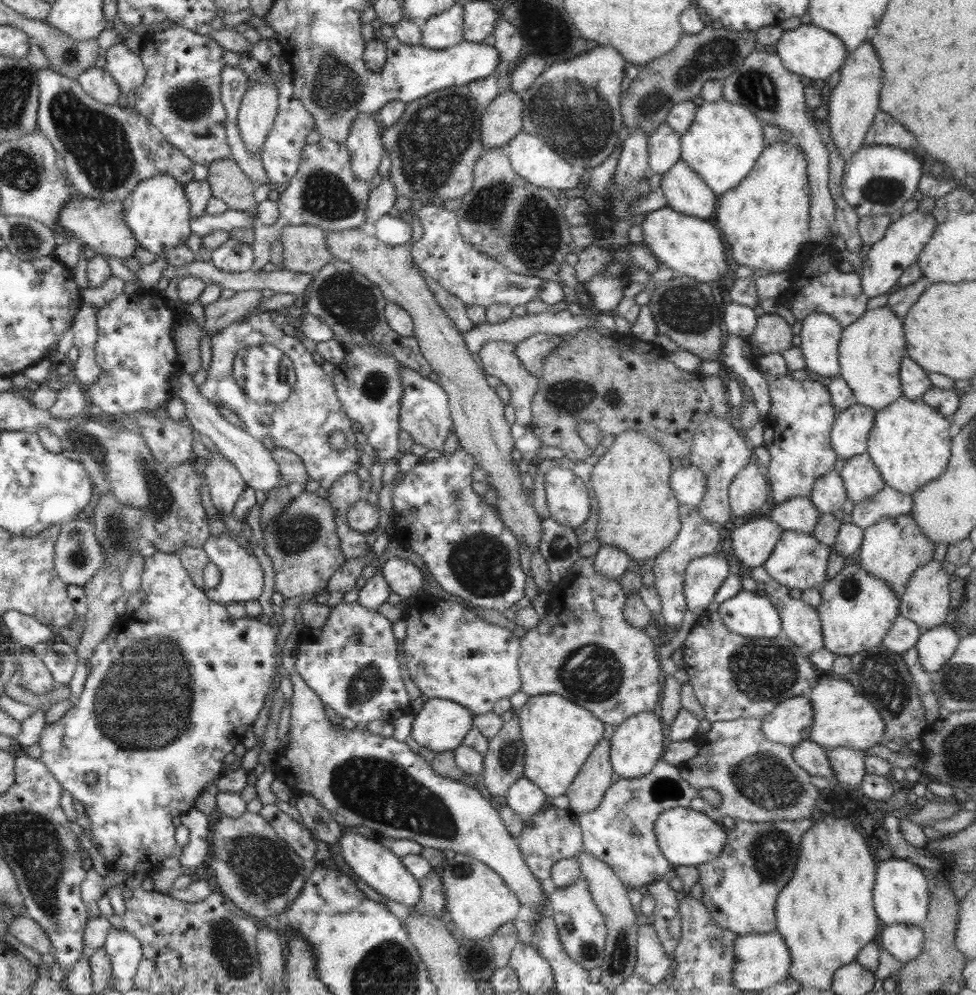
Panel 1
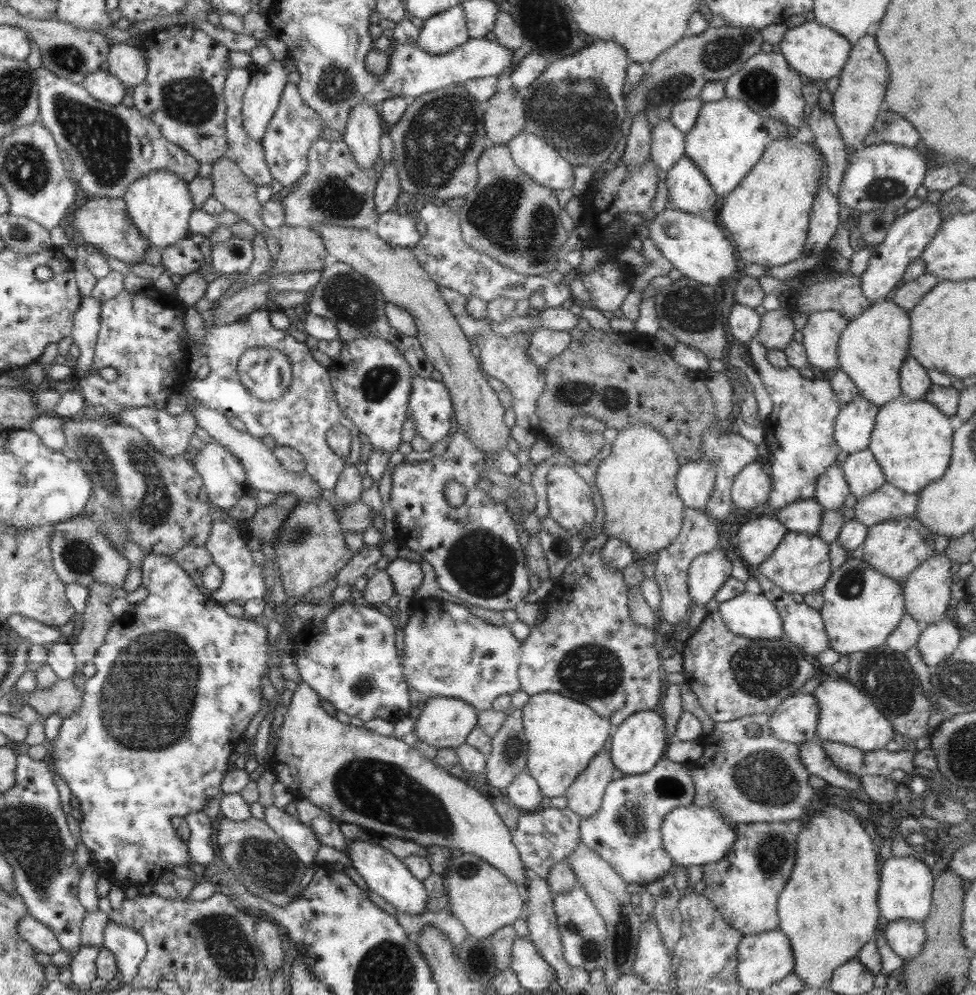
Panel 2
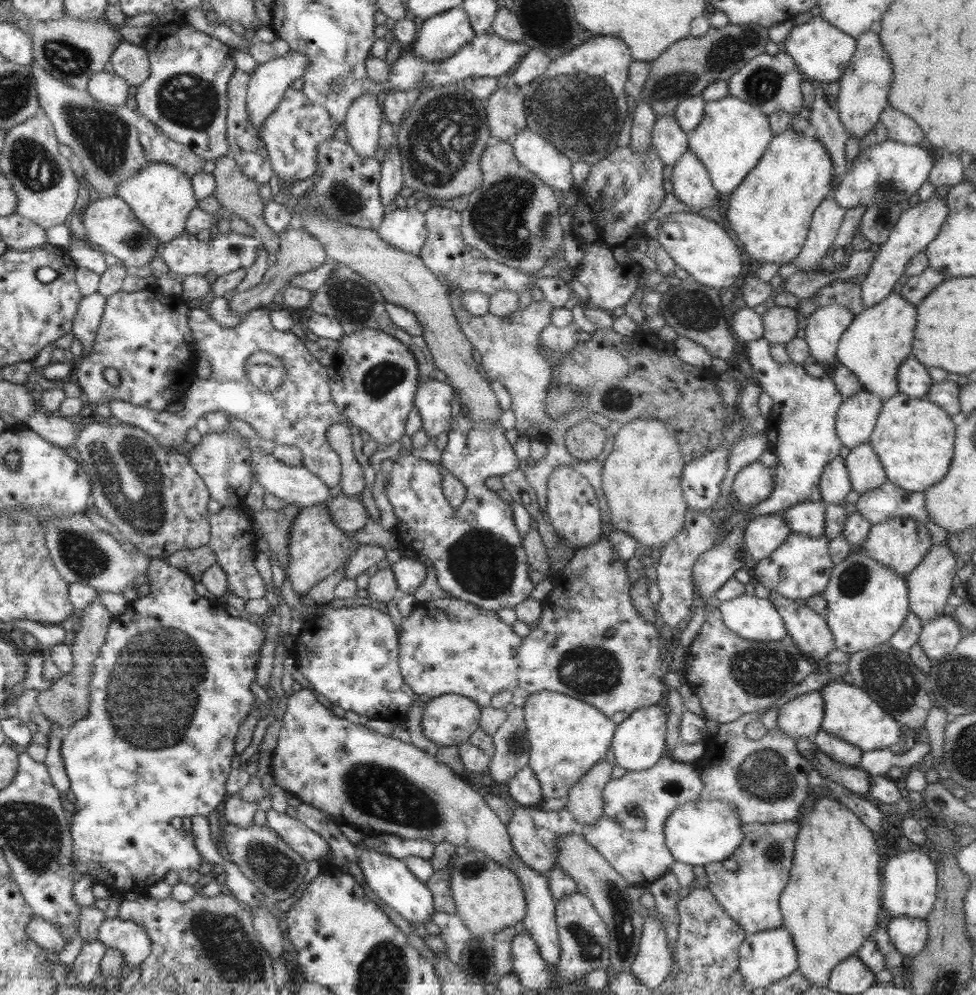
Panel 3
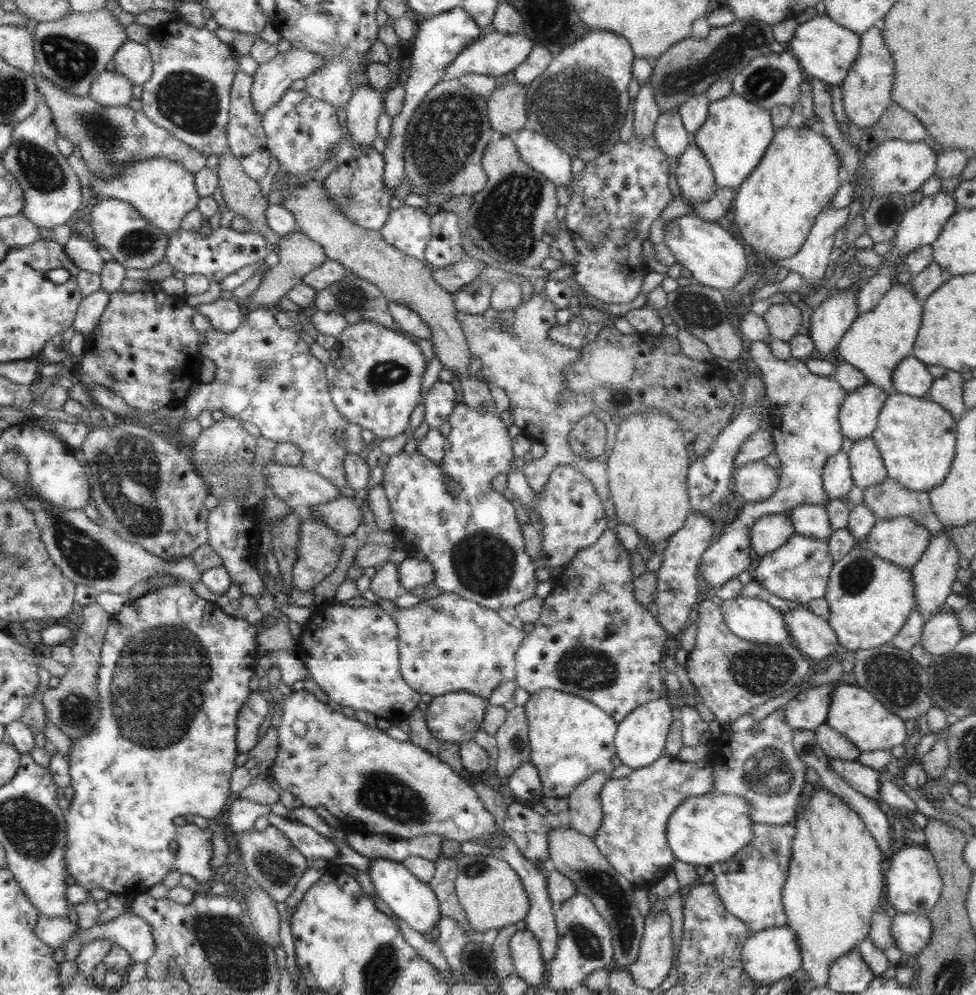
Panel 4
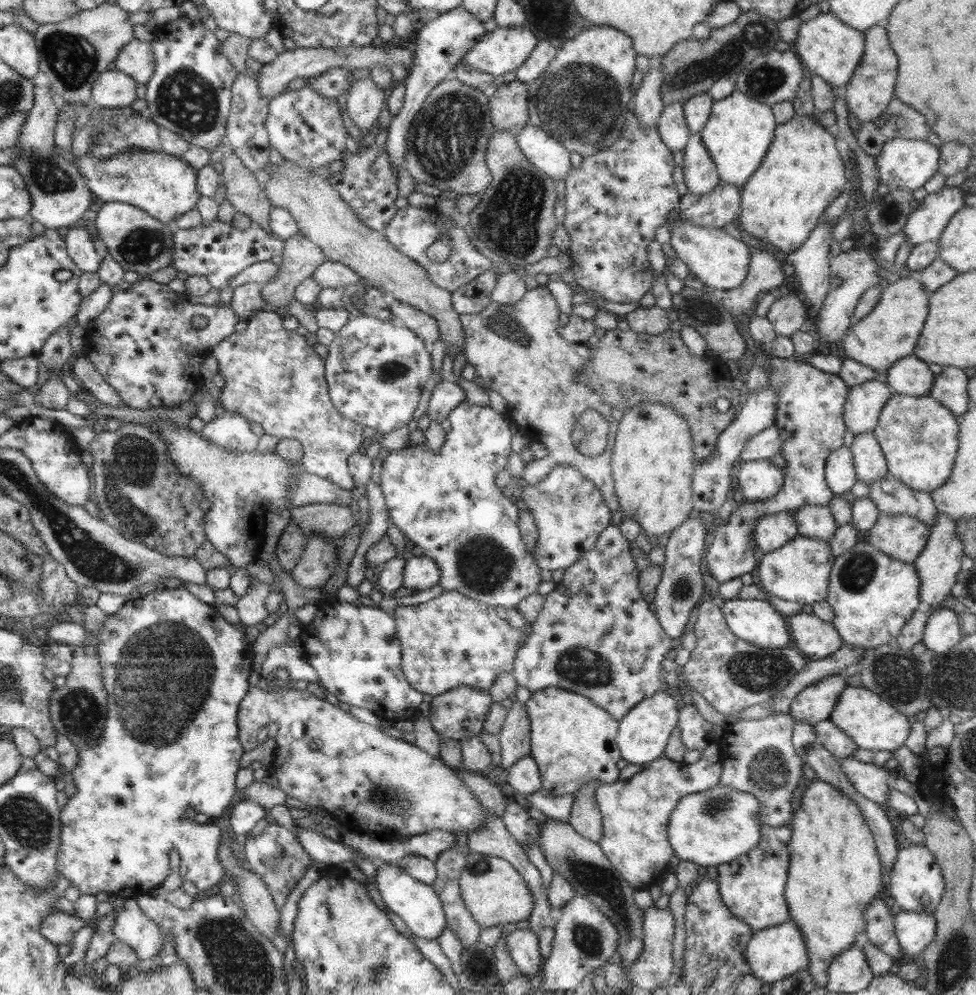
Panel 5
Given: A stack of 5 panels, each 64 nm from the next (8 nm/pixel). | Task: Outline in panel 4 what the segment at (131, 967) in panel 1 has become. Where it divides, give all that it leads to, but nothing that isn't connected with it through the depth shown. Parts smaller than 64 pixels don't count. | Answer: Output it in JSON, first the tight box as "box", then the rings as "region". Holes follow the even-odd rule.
{"box":[78,903,156,962],"region":[[[130,903],[127,904],[123,914],[104,924],[98,923],[88,929],[80,928],[78,931],[80,944],[84,946],[96,939],[108,939],[110,943],[118,943],[128,951],[132,962],[146,962],[156,948],[152,927],[146,919],[142,919],[128,908]]]}

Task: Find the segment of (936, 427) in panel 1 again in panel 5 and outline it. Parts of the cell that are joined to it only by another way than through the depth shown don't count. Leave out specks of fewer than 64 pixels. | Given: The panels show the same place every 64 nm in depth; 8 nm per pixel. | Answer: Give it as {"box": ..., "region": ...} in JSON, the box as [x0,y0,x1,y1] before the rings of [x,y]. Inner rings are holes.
{"box":[874,392,958,493],"region":[[[894,392],[878,418],[874,435],[886,457],[887,470],[900,482],[927,493],[950,478],[958,450],[958,417],[929,395],[907,396]]]}

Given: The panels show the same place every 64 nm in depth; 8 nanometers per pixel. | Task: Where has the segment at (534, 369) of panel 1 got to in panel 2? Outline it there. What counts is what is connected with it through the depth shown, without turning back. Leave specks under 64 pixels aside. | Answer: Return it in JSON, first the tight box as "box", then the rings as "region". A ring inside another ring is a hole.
{"box":[528,327,576,369],"region":[[[538,327],[530,338],[528,353],[534,359],[534,363],[545,369],[552,357],[564,352],[570,342],[576,337],[575,329],[570,331],[558,331],[550,328]]]}

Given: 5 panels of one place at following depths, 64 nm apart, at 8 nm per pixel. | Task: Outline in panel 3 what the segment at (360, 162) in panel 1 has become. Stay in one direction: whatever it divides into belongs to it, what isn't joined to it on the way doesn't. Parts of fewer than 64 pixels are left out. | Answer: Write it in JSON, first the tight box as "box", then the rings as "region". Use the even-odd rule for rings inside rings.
{"box":[344,95,384,158],"region":[[[360,95],[358,99],[348,108],[347,116],[345,117],[344,126],[346,127],[346,136],[348,139],[345,141],[350,144],[359,156],[371,158],[375,155],[379,147],[379,128],[384,120],[383,110],[380,104],[380,96],[376,95]]]}

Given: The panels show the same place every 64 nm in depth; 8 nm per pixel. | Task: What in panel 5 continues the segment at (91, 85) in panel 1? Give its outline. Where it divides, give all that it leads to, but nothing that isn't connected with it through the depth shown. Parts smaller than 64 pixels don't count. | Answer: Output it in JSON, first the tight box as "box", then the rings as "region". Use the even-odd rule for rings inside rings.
{"box":[91,68,137,109],"region":[[[114,68],[99,74],[91,90],[91,102],[101,109],[130,108],[136,100],[137,82]]]}

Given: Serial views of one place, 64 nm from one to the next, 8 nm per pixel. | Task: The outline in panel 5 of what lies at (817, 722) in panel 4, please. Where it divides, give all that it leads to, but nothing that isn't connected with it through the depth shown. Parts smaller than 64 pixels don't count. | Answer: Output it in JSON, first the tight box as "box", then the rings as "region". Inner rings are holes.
{"box":[790,674,848,726],"region":[[[842,674],[821,678],[798,693],[790,706],[790,715],[795,722],[806,722],[814,726],[822,720],[829,719],[838,696],[848,684]]]}

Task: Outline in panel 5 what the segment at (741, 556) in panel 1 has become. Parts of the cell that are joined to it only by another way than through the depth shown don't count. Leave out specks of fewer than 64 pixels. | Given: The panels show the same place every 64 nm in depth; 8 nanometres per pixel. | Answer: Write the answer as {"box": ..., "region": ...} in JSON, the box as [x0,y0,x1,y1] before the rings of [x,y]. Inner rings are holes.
{"box":[754,510,798,553],"region":[[[790,510],[769,514],[761,518],[754,530],[756,546],[764,553],[778,550],[798,535],[794,514],[795,510]]]}

